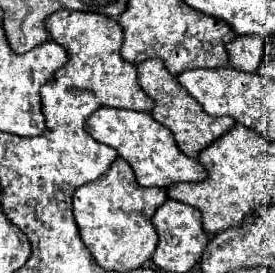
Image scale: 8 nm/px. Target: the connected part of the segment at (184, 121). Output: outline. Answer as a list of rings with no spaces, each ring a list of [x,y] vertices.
[[[148,59],[138,65],[138,83],[156,101],[156,107],[152,109],[152,117],[174,133],[176,145],[188,157],[198,157],[202,149],[212,145],[216,139],[220,139],[228,129],[236,125],[232,117],[212,117],[204,113],[202,105],[188,91],[184,91],[184,87],[176,81],[174,75],[168,73],[164,61],[160,59]]]

